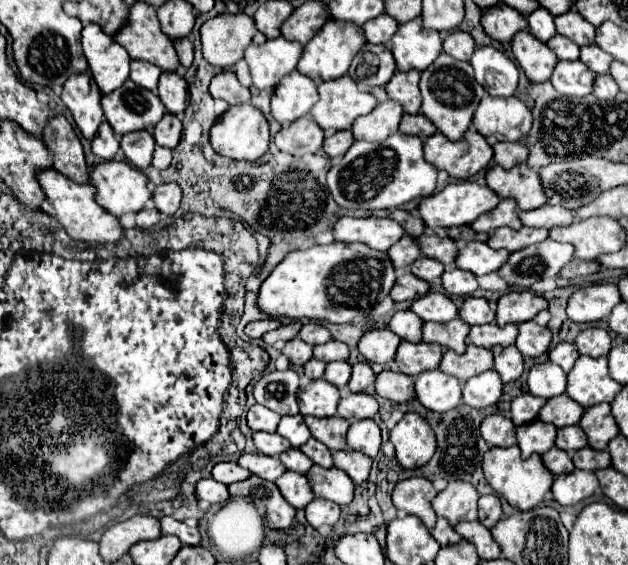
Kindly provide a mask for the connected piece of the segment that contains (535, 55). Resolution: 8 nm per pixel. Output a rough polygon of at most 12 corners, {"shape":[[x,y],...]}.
{"shape":[[528,30],[512,38],[518,66],[532,82],[546,82],[556,54]]}

